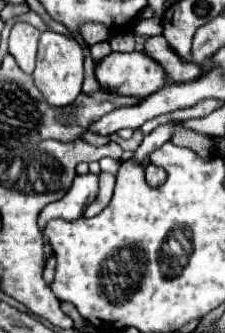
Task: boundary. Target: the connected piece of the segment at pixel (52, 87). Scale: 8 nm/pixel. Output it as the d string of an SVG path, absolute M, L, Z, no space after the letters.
M54 31L42 33L40 45L38 45L38 61L34 69L34 85L40 89L48 105L64 107L64 105L70 105L80 95L82 77L84 77L82 63L84 63L84 53L74 39L58 35Z

